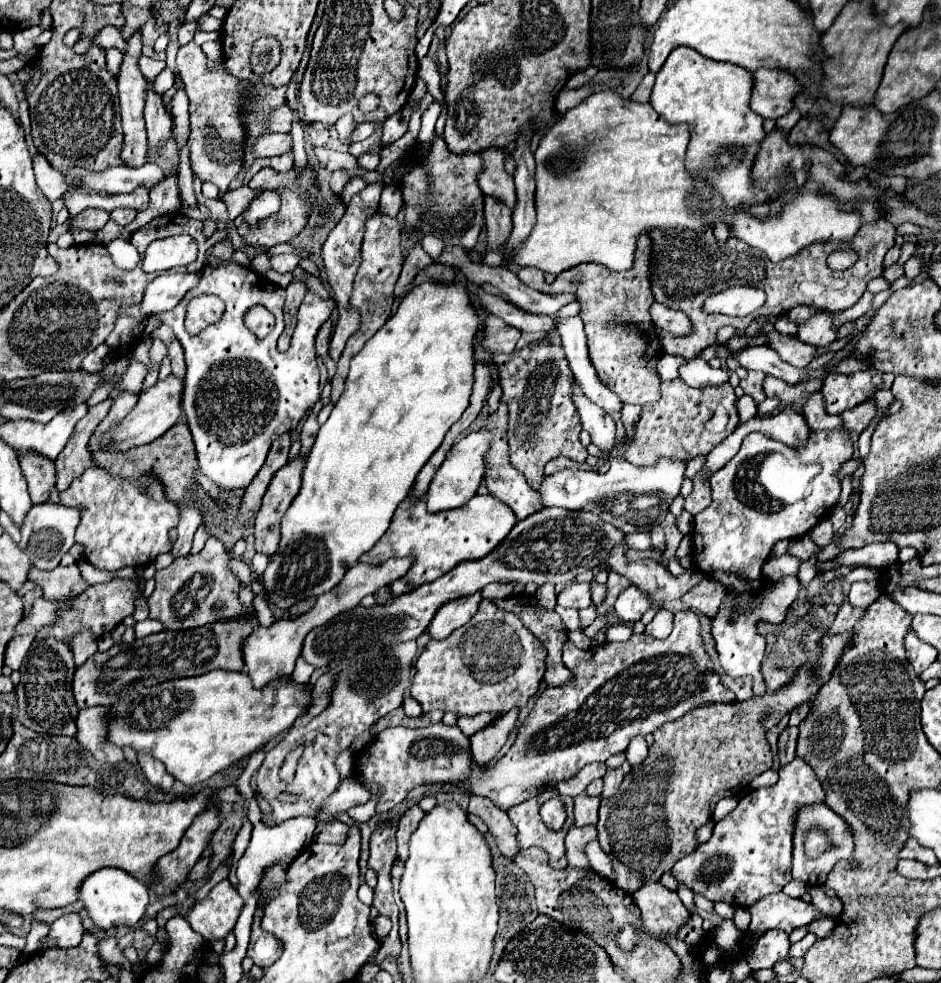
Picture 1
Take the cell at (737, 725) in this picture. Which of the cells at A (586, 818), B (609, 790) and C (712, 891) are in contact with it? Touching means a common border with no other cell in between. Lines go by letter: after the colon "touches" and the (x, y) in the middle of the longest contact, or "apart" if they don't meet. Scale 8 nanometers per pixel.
A: touches (597, 811)
B: touches (615, 792)
C: touches (682, 858)

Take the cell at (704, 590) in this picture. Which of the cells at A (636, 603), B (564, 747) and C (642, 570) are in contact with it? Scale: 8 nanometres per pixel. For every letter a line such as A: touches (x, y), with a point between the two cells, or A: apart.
A: apart
B: touches (694, 611)
C: touches (691, 588)

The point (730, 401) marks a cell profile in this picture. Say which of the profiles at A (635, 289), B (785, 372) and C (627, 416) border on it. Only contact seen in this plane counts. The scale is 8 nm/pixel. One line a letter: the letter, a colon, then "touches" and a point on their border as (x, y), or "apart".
A: touches (659, 396)
B: apart
C: touches (635, 424)

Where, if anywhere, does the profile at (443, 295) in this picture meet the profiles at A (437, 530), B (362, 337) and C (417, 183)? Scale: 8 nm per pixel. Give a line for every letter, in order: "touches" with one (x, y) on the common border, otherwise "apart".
A: touches (381, 536)
B: touches (357, 352)
C: apart

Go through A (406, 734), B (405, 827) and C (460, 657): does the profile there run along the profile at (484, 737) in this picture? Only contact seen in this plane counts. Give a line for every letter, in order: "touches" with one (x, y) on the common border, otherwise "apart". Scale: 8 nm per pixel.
A: touches (470, 751)
B: apart
C: touches (509, 710)

